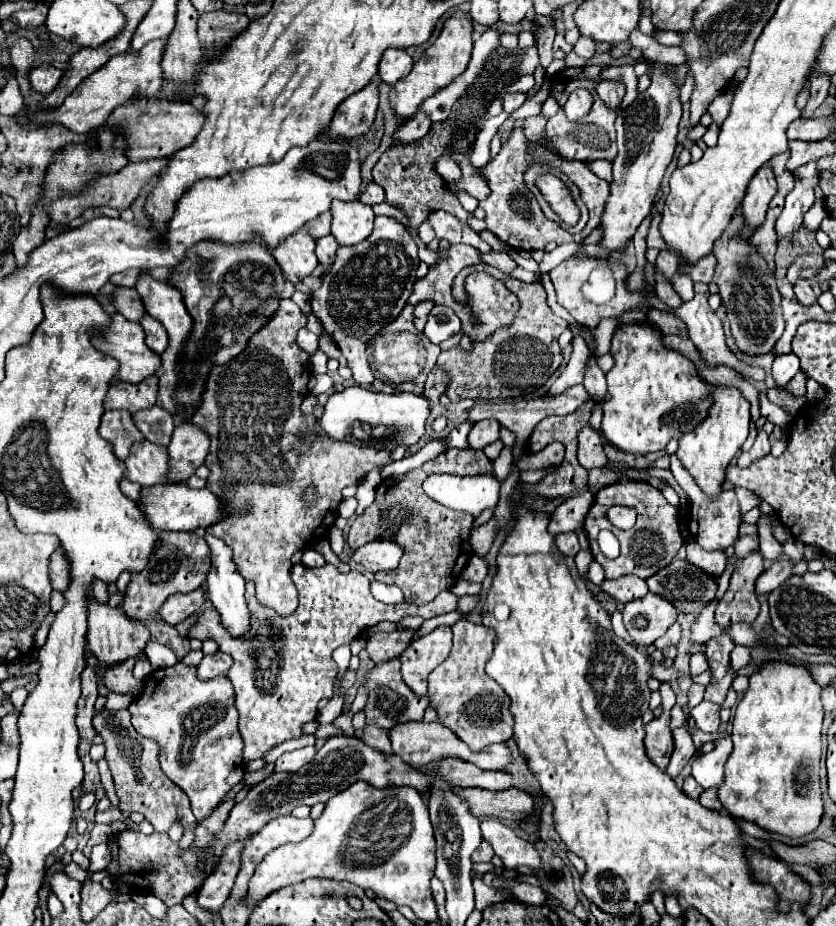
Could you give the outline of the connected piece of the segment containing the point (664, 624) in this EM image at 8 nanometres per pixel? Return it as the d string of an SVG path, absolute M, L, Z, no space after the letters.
M647 594L623 608L623 622L637 648L651 646L677 620L677 610L661 596Z

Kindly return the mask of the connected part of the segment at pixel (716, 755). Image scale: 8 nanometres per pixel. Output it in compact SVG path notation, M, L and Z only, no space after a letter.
M719 738L715 742L715 750L711 750L709 754L701 754L693 760L693 772L691 776L705 788L719 788L723 784L723 766L729 758L731 752L731 738Z

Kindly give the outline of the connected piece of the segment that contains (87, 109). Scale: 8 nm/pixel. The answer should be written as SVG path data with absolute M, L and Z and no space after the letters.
M161 38L161 40L153 40L145 44L145 48L141 48L137 54L133 50L117 54L113 60L109 60L109 64L105 64L105 68L99 68L97 72L93 72L93 76L89 76L89 80L83 80L77 86L77 90L73 90L73 94L65 98L65 102L57 110L53 110L51 114L45 114L45 112L35 116L31 114L31 120L35 124L55 122L55 124L63 124L71 132L87 134L99 128L111 116L115 108L123 104L133 104L135 100L141 100L141 98L157 98L163 84L161 60L163 60L165 44L167 40Z

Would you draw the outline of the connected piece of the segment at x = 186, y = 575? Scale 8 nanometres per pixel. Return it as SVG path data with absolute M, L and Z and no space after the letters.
M159 532L159 540L149 556L147 566L141 572L135 572L127 584L123 610L131 618L139 618L143 622L163 622L159 616L161 604L175 592L191 592L199 588L205 582L209 568L209 548L203 538L195 536L193 532Z

